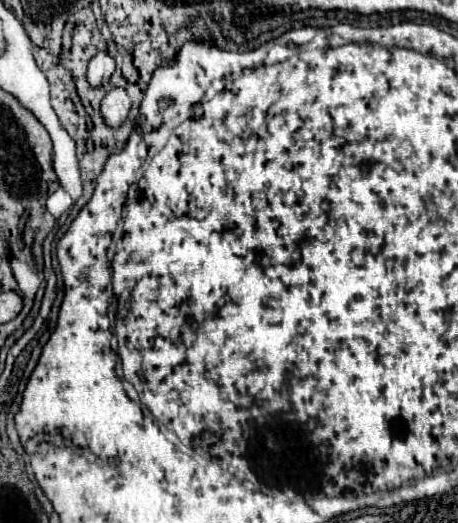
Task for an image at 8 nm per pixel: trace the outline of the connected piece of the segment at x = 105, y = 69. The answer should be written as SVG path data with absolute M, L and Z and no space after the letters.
M103 49L103 51L99 51L99 53L89 61L87 81L89 81L93 87L105 85L105 83L109 83L109 77L111 77L113 71L115 71L115 59L113 59L113 55L111 55L107 49Z

